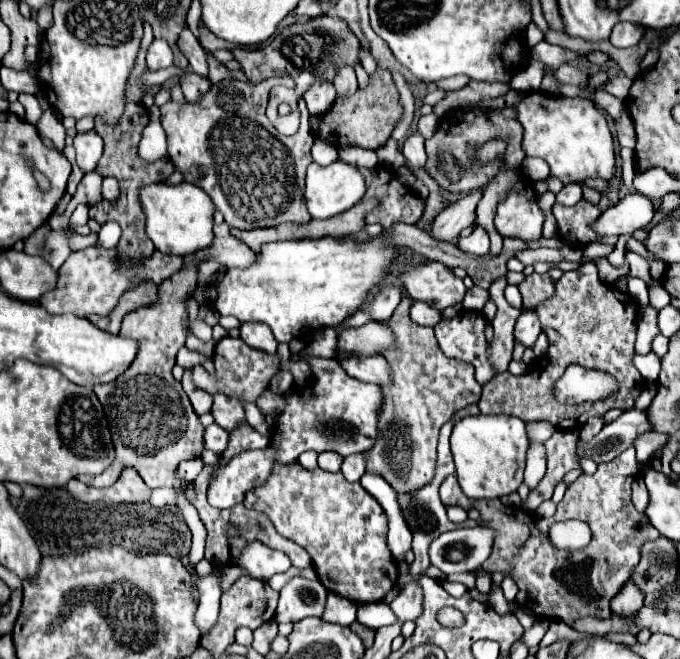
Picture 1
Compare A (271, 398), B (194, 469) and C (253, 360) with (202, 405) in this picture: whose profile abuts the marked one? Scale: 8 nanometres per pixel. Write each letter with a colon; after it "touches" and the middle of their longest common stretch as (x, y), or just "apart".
A: apart
B: apart
C: touches (201, 389)

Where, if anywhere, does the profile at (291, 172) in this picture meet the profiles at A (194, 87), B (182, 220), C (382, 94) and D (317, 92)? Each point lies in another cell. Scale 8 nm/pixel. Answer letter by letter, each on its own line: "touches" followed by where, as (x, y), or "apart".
A: touches (201, 96)
B: touches (203, 191)
C: touches (312, 130)
D: touches (308, 109)

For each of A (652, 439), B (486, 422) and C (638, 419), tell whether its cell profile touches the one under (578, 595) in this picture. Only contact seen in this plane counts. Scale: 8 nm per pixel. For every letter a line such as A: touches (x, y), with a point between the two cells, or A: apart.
A: touches (636, 453)
B: touches (470, 497)
C: touches (615, 456)

